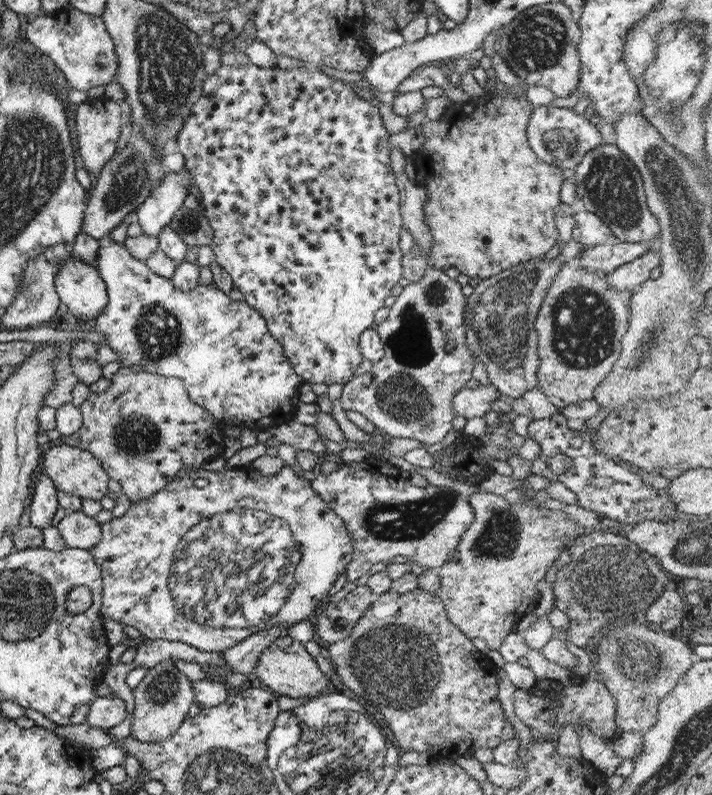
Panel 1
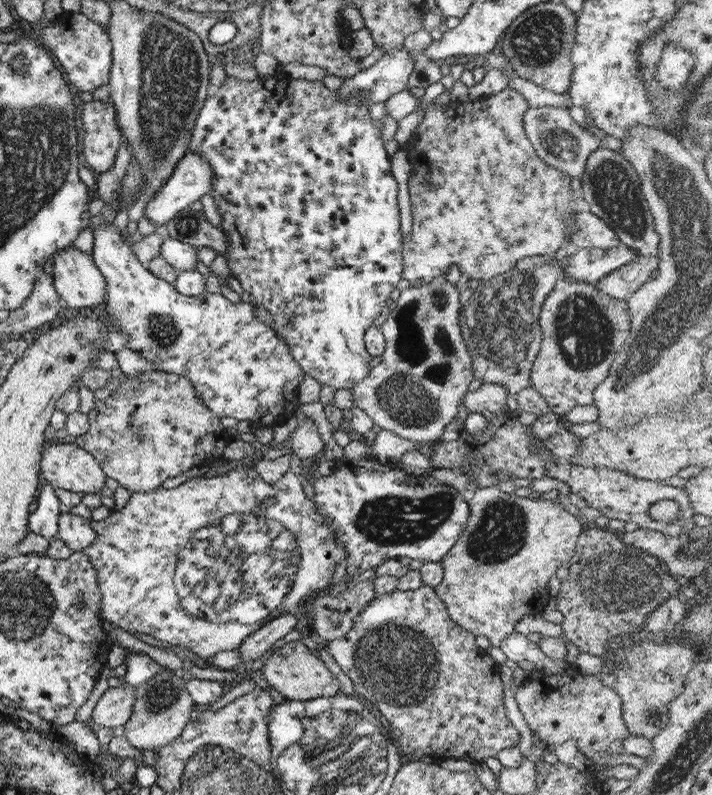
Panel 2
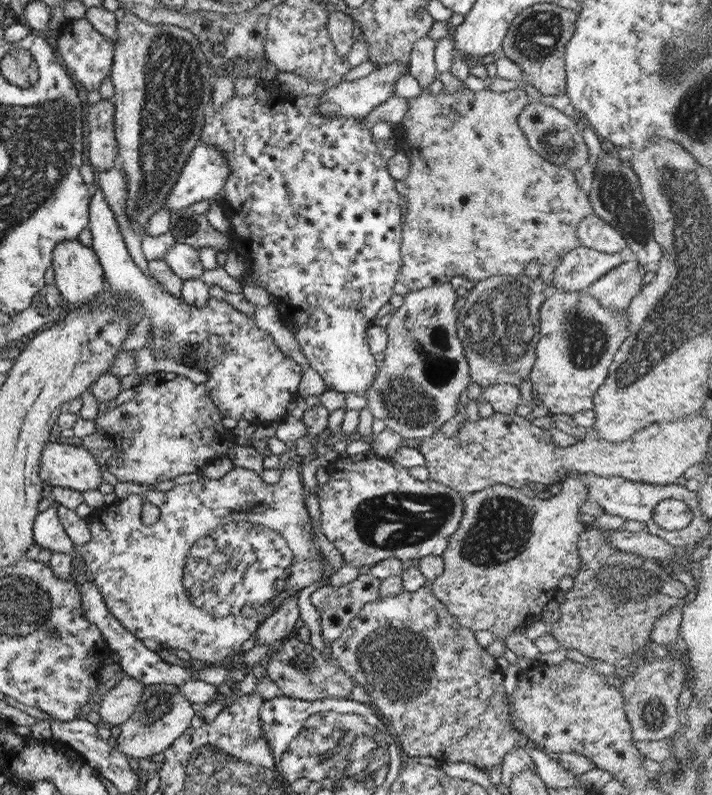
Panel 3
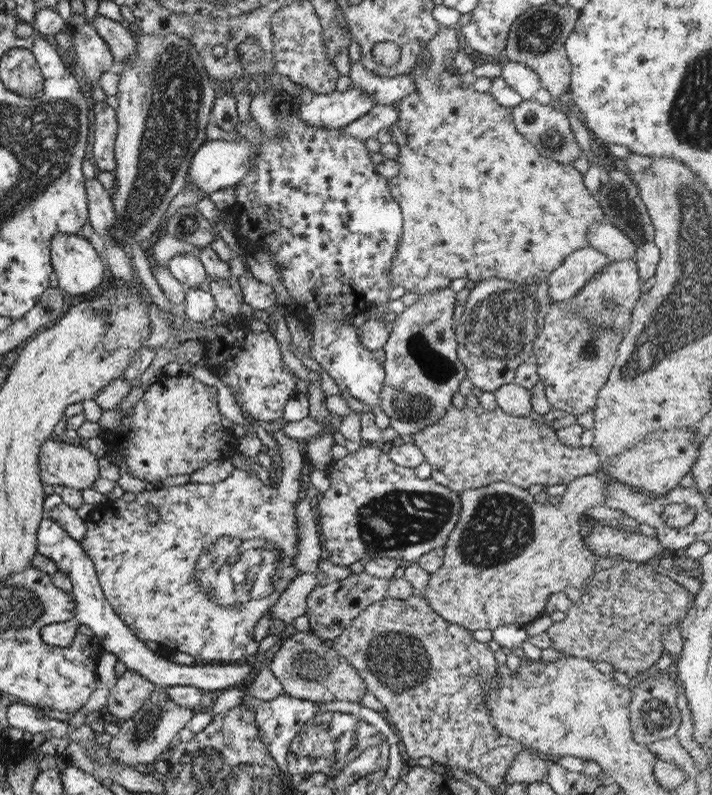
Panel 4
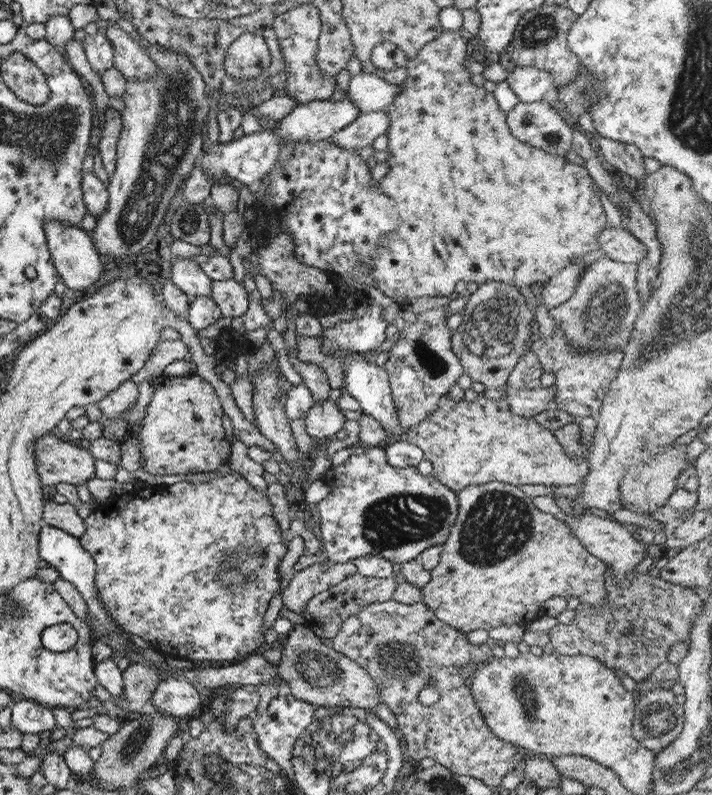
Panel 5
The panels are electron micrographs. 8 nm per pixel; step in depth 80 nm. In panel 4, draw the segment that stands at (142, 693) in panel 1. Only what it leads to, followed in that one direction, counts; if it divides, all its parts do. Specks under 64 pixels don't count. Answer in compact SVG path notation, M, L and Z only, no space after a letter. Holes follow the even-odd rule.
M161 689L151 692L149 699L139 708L139 711L131 718L117 723L118 732L106 745L107 757L117 761L118 764L130 765L131 768L150 766L155 758L177 739L177 732L190 722L195 711L175 705Z

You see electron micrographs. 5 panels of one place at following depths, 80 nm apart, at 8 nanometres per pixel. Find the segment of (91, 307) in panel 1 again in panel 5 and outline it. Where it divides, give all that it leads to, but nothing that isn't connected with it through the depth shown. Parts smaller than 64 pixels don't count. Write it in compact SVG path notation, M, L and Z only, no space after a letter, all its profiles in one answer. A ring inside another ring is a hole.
M47 220L42 226L45 227L45 241L53 267L57 272L58 280L61 280L65 287L81 291L99 280L103 264L99 262L98 252L92 244L90 234L77 226L65 225L57 220Z

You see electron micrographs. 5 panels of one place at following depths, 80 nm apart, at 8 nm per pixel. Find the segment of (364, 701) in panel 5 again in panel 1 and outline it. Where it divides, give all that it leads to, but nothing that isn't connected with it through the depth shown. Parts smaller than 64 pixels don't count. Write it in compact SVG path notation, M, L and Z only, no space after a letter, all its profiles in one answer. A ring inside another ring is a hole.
M281 634L265 650L261 651L250 682L273 692L276 695L287 696L291 699L320 696L327 690L327 686L334 682L332 678L325 678L317 669L315 659L305 651L300 642Z

